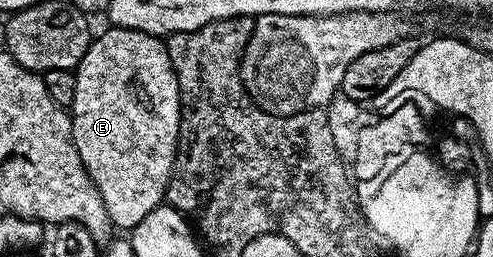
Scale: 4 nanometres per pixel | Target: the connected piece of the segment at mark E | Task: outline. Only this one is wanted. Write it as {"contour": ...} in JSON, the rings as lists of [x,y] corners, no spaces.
{"contour":[[[108,26],[105,29],[101,36],[99,33],[93,39],[92,45],[88,47],[86,54],[82,58],[82,62],[74,70],[76,73],[76,89],[74,90],[74,102],[70,109],[72,141],[82,158],[82,162],[86,166],[86,170],[90,174],[90,178],[94,182],[94,186],[102,194],[102,202],[106,202],[106,210],[110,214],[113,225],[117,229],[126,228],[126,230],[133,230],[152,210],[163,205],[166,200],[168,179],[171,178],[176,167],[178,145],[180,143],[180,86],[174,66],[170,62],[168,45],[161,37],[151,36],[145,32],[130,30],[129,28],[113,28]]]}

